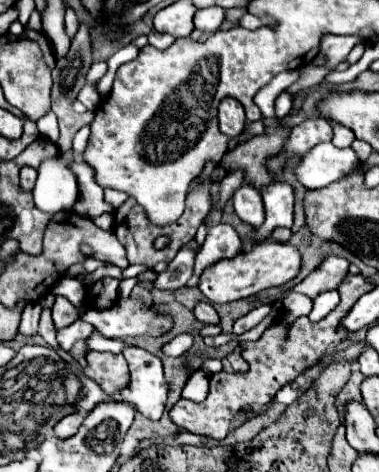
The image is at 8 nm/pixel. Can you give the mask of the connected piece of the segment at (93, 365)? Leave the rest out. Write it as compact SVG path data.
M88 352L86 360L88 366L84 368L84 374L98 382L104 392L112 394L112 390L128 384L128 364L124 362L122 354Z

